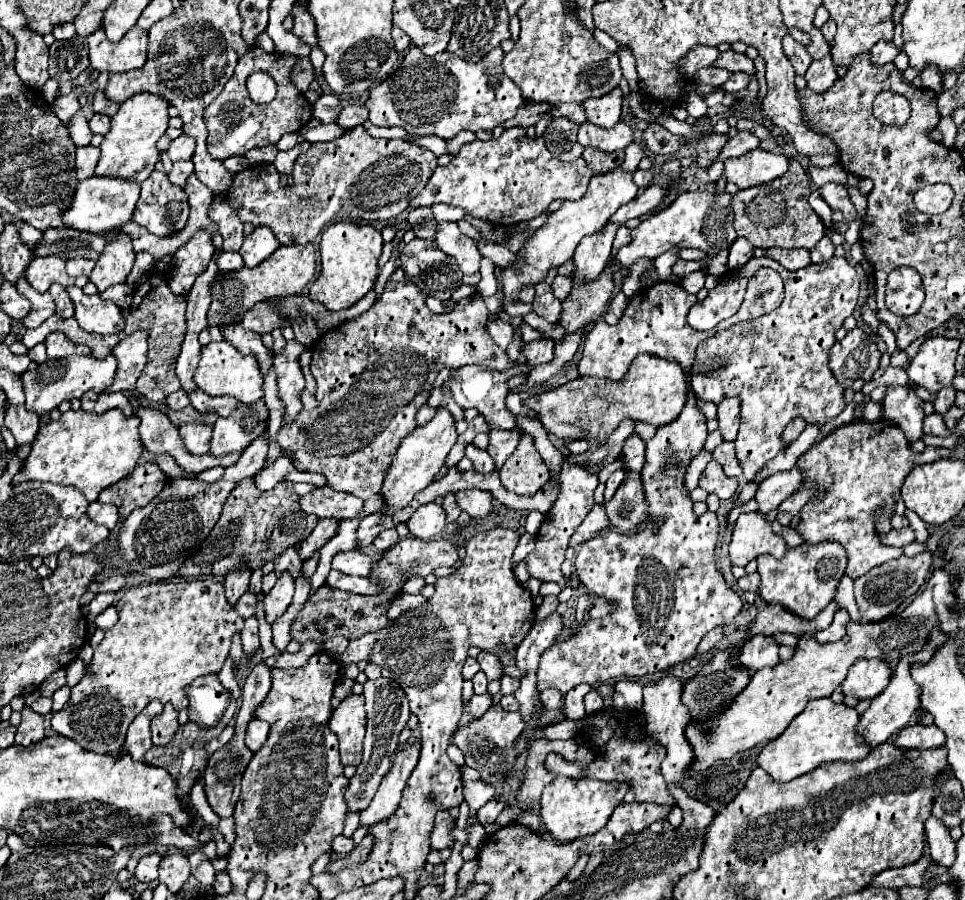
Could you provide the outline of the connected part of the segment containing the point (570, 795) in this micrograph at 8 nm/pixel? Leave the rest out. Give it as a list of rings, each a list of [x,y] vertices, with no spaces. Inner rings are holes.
[[[557,777],[549,783],[541,795],[541,819],[547,825],[551,837],[559,843],[575,841],[583,835],[597,833],[601,827],[607,825],[613,809],[623,801],[627,793],[627,783],[619,781],[595,781],[589,777],[571,779],[571,777]]]

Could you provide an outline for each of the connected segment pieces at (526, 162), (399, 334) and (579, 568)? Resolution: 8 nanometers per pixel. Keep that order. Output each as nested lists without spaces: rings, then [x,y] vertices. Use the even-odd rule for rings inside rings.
[[[513,127],[503,131],[499,139],[465,143],[447,167],[435,169],[423,193],[411,201],[411,207],[445,203],[463,207],[475,219],[509,227],[541,215],[557,199],[579,199],[591,177],[593,171],[583,157],[573,163],[563,163],[549,153],[543,137],[531,139],[523,127]]]
[[[405,277],[403,281],[387,281],[383,297],[377,299],[367,313],[329,329],[315,343],[311,373],[317,381],[317,407],[311,417],[305,415],[305,419],[301,419],[301,425],[283,425],[277,433],[277,443],[297,471],[317,471],[327,477],[331,489],[353,493],[359,499],[377,495],[381,491],[387,467],[395,457],[395,449],[417,427],[415,413],[421,405],[427,403],[437,373],[445,367],[485,363],[499,355],[505,355],[505,351],[499,349],[487,333],[489,309],[485,307],[481,297],[473,295],[459,299],[455,303],[455,309],[447,315],[435,315],[427,307],[425,299],[427,297],[419,291],[419,287],[411,283],[409,277]],[[339,413],[351,413],[351,417],[359,417],[359,429],[367,429],[367,441],[363,441],[359,449],[351,449],[351,453],[315,453],[315,449],[311,449],[311,429],[315,429],[319,421],[327,421],[327,417],[339,417]]]
[[[689,389],[687,405],[683,407],[681,415],[673,423],[659,427],[657,435],[651,441],[647,441],[647,461],[645,467],[641,469],[645,497],[651,507],[649,515],[663,515],[665,523],[661,527],[655,527],[649,521],[643,521],[639,525],[637,535],[628,536],[609,531],[581,545],[575,557],[577,577],[585,585],[589,595],[607,597],[615,605],[615,613],[597,621],[587,621],[567,641],[551,645],[541,655],[539,669],[537,669],[539,691],[555,687],[565,695],[567,691],[571,691],[581,683],[601,685],[607,683],[609,679],[643,677],[663,671],[669,665],[681,663],[687,657],[691,657],[705,633],[709,633],[717,625],[733,623],[735,617],[739,615],[743,601],[733,589],[727,587],[715,563],[715,545],[719,537],[717,517],[715,513],[705,513],[697,517],[691,509],[693,503],[683,485],[687,465],[691,463],[695,453],[703,449],[705,439],[707,439],[705,415],[699,409],[695,409],[695,395]]]

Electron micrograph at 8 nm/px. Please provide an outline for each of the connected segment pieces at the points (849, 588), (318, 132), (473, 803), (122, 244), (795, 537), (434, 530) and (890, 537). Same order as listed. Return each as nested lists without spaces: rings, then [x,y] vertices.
[[[843,575],[841,583],[839,583],[837,593],[835,593],[835,599],[841,603],[843,609],[849,611],[849,615],[851,615],[853,621],[863,623],[863,619],[859,617],[859,609],[857,609],[857,605],[855,605],[855,597],[853,597],[853,581],[851,581],[847,575]]]
[[[327,123],[327,125],[319,125],[315,129],[309,129],[309,127],[303,127],[301,131],[301,137],[309,143],[317,143],[317,141],[333,141],[337,137],[341,137],[345,133],[345,129],[337,123]]]
[[[465,781],[463,785],[465,785],[463,787],[463,795],[465,795],[465,801],[469,803],[469,809],[471,809],[469,811],[469,819],[477,815],[477,809],[485,801],[489,801],[489,799],[499,795],[491,785],[483,785],[483,781]]]
[[[117,231],[115,237],[107,237],[105,251],[101,253],[93,273],[91,273],[91,283],[97,285],[99,293],[103,293],[107,287],[125,283],[127,275],[131,273],[135,261],[135,251],[131,247],[131,239]]]
[[[777,519],[773,521],[773,531],[785,539],[787,547],[797,547],[797,545],[803,543],[803,537],[799,537],[799,533],[797,533],[793,527],[789,527],[789,525],[785,527],[785,525],[781,525]]]
[[[437,503],[421,505],[411,515],[411,519],[407,521],[407,527],[409,527],[413,537],[429,541],[429,539],[433,539],[435,535],[439,535],[443,531],[443,527],[445,527],[445,511]]]
[[[903,527],[903,529],[891,529],[887,535],[879,535],[883,545],[891,545],[891,547],[905,547],[907,543],[915,541],[913,529],[911,527]]]

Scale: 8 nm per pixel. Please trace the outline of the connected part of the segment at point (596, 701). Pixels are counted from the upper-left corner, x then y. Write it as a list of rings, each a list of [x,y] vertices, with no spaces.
[[[591,689],[591,693],[585,697],[585,709],[587,709],[587,715],[603,709],[603,697],[599,695],[597,689]]]

